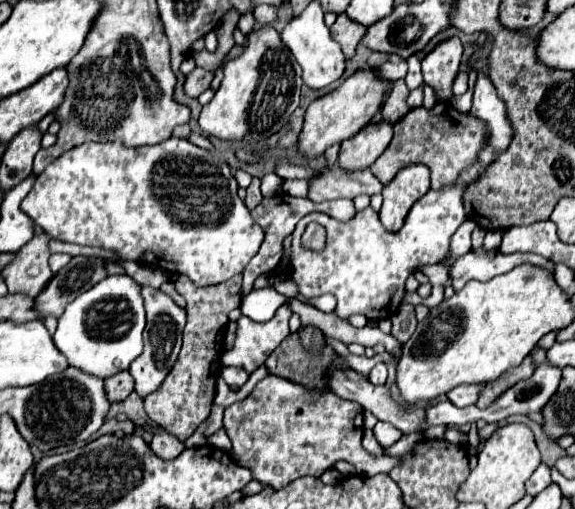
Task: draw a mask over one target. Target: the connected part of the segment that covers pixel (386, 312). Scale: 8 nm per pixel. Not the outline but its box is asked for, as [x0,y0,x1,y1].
[292,73,514,319]

